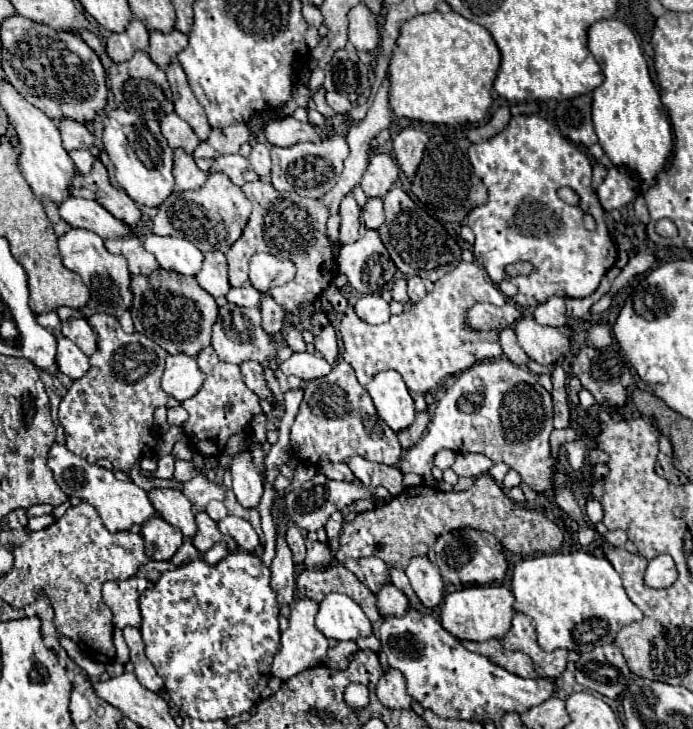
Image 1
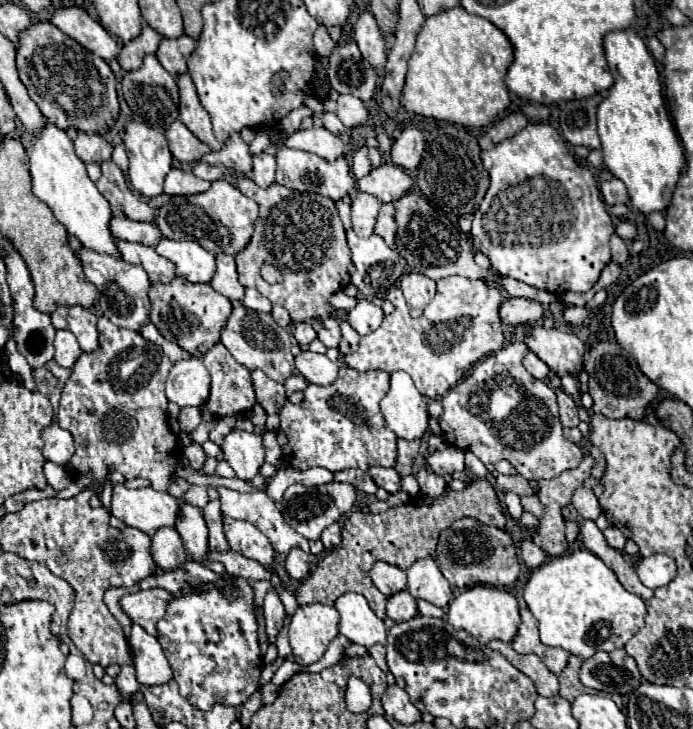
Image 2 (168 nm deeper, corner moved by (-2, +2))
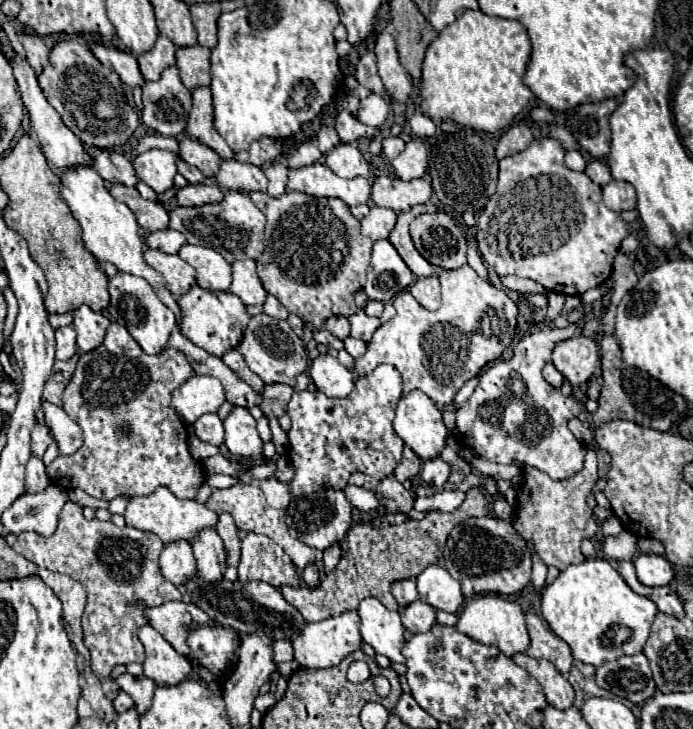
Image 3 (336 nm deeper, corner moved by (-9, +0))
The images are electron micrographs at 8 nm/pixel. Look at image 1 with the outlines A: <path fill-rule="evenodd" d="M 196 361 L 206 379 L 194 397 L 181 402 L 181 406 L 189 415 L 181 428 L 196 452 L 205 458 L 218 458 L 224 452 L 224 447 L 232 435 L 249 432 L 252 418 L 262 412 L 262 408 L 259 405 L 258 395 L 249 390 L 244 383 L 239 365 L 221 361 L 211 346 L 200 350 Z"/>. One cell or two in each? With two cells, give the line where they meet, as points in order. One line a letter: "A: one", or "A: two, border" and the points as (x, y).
A: one

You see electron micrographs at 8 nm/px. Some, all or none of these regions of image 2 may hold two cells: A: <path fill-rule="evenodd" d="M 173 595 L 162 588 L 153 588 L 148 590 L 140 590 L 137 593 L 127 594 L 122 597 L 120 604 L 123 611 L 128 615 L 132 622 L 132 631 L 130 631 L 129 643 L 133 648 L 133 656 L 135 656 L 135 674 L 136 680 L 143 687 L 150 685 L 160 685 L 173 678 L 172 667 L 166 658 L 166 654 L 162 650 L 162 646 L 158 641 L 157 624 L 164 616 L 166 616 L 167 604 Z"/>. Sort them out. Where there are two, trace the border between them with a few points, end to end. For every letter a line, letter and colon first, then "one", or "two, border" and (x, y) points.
A: two, border (133, 624), (139, 624), (150, 634), (156, 636)

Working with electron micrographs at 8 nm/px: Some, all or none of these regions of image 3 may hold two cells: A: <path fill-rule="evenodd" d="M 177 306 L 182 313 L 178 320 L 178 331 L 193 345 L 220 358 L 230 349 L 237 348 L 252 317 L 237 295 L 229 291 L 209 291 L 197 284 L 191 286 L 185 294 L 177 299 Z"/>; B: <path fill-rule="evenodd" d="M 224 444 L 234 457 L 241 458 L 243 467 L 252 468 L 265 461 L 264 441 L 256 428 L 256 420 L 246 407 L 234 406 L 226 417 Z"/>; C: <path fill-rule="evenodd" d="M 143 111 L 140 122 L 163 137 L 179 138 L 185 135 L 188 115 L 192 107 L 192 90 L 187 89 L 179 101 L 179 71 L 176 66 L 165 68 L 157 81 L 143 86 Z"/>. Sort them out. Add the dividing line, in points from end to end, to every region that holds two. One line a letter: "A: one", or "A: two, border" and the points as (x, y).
A: one
B: one
C: one

